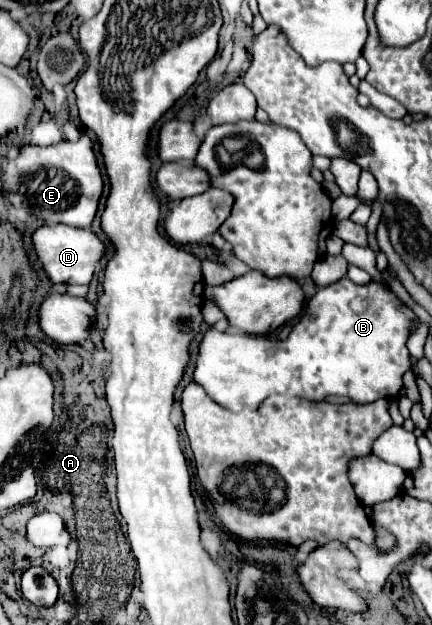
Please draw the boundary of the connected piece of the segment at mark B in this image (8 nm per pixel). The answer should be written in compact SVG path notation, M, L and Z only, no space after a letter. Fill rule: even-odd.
M348 277L340 279L340 283L332 283L328 287L318 287L318 291L314 293L314 297L308 299L306 303L306 309L300 317L300 321L292 327L288 339L271 339L264 335L246 335L246 333L230 333L216 331L216 329L208 329L200 341L200 347L198 347L198 357L196 357L196 369L194 369L194 381L198 385L204 387L204 391L210 395L210 399L214 399L216 403L220 403L222 407L226 407L228 411L232 413L248 413L248 411L256 411L262 401L272 395L272 393L290 393L290 395L296 395L298 399L308 399L308 401L324 401L326 395L348 395L354 403L372 403L380 397L398 397L398 391L402 387L402 375L404 371L410 369L410 353L406 349L406 339L408 339L408 333L410 333L410 325L412 325L412 319L414 319L414 313L392 293L388 291L386 287L382 287L380 283L368 283L368 285L356 285L352 283Z

